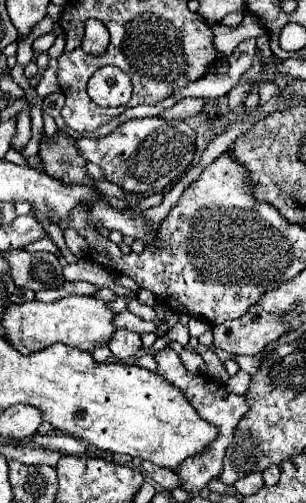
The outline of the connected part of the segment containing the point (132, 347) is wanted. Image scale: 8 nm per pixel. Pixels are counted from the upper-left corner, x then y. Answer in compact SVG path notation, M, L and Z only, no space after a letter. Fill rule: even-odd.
M118 328L112 338L110 338L110 350L118 360L132 360L132 356L136 356L142 350L142 342L140 342L140 334L132 332L132 330L124 330Z

